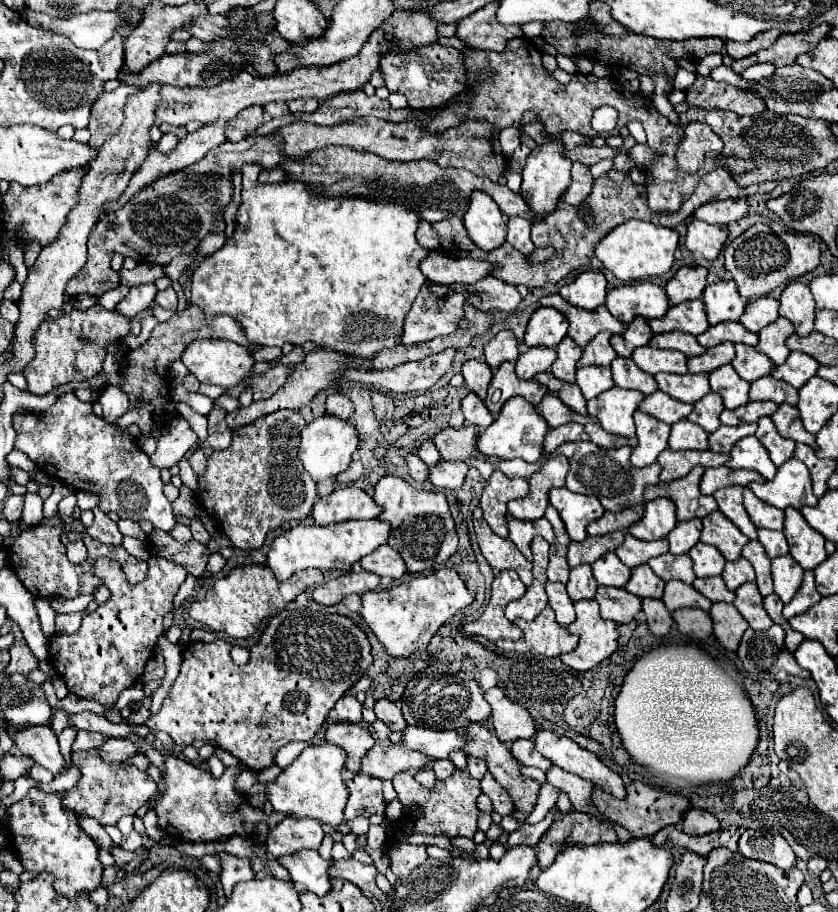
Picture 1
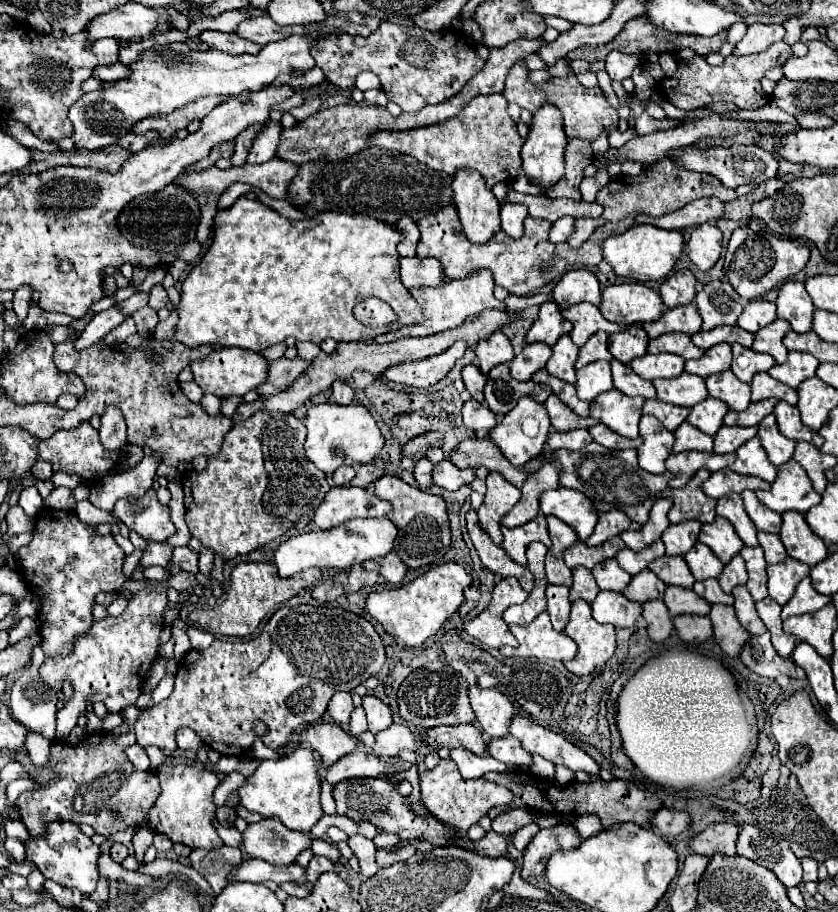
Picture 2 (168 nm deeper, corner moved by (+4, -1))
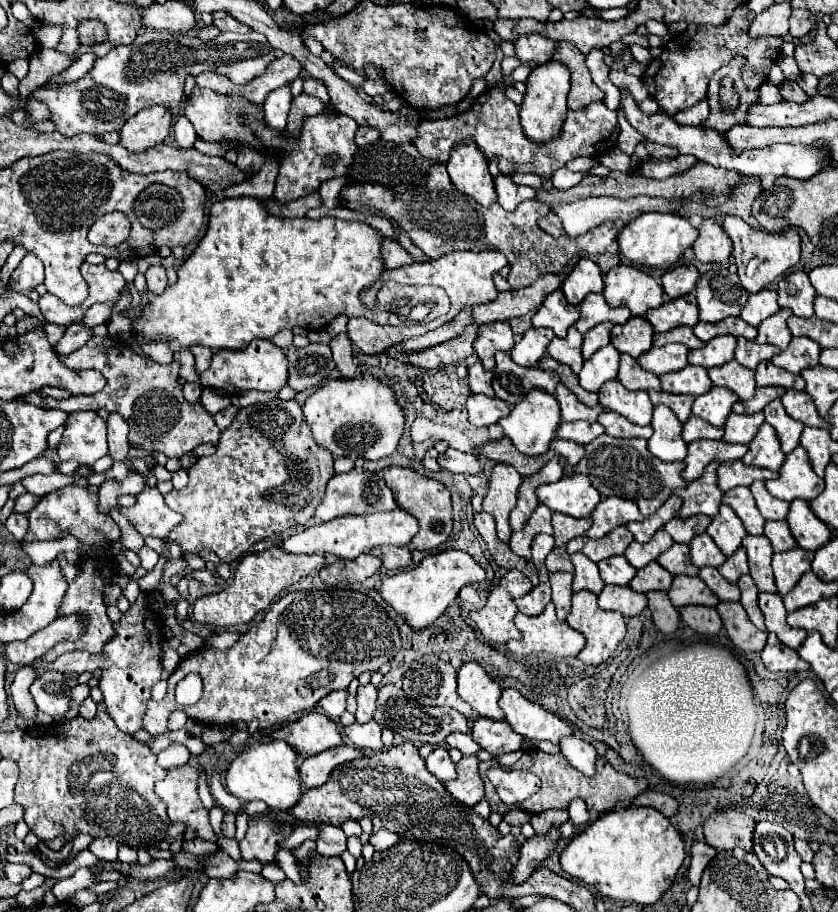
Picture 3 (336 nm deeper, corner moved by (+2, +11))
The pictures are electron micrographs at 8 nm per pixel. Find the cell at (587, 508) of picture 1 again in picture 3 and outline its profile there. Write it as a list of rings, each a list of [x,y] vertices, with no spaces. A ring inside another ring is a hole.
[[[586,474],[564,476],[554,484],[538,486],[536,496],[540,504],[548,506],[552,512],[562,512],[574,518],[588,518],[600,502],[600,494]]]

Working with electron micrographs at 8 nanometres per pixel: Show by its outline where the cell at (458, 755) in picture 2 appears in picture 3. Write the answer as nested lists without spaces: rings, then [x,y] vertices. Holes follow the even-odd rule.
[[[458,732],[458,734],[450,734],[448,738],[446,738],[446,742],[448,742],[448,746],[450,748],[458,748],[464,756],[470,756],[470,754],[478,754],[478,746],[476,746],[476,742],[470,738],[470,734],[462,734],[462,732]]]

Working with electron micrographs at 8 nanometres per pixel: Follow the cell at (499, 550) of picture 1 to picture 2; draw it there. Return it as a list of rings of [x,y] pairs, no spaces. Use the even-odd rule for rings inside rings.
[[[468,510],[468,514],[466,514],[466,528],[468,528],[470,540],[472,540],[474,548],[476,548],[482,564],[484,564],[490,572],[494,572],[494,574],[498,574],[498,576],[514,576],[514,578],[518,578],[520,586],[522,586],[526,592],[532,590],[534,578],[532,578],[530,570],[528,570],[526,566],[520,566],[520,564],[512,562],[512,560],[508,558],[508,554],[504,552],[504,548],[496,546],[496,544],[490,540],[490,536],[478,526],[476,510]]]

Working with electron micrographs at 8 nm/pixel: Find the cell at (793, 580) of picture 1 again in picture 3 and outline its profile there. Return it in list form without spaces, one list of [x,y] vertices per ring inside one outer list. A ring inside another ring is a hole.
[[[802,548],[774,554],[772,568],[774,568],[774,578],[776,578],[780,596],[790,592],[794,588],[794,584],[802,578],[802,574],[806,574],[810,570],[812,556],[814,556],[814,552],[808,552]]]

